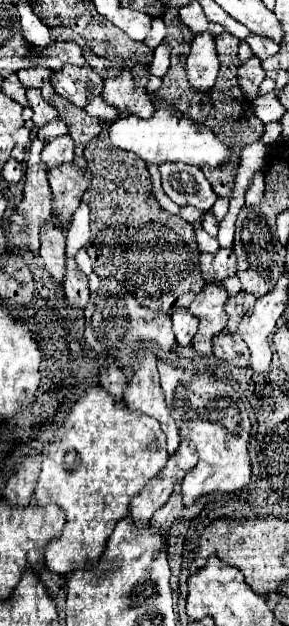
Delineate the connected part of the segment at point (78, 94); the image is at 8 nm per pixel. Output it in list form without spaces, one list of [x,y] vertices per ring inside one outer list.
[[[68,65],[56,71],[52,77],[54,91],[78,107],[86,107],[86,103],[90,103],[92,97],[100,95],[102,85],[104,85],[102,77],[98,77],[98,73],[88,65],[86,67]]]

